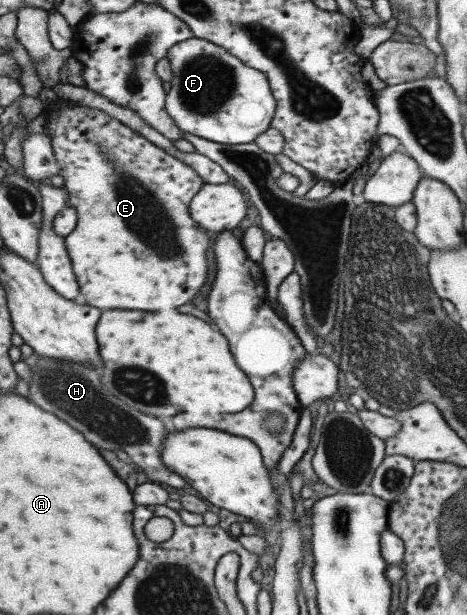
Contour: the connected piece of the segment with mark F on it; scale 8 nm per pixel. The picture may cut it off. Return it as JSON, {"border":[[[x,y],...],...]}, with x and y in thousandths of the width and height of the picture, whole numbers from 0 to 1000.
{"border":[[[415,59],[366,73],[353,94],[368,115],[364,145],[353,153],[353,180],[390,215],[473,236],[520,236],[542,233],[557,216],[578,208],[591,167],[557,115],[531,109],[480,78]]]}

